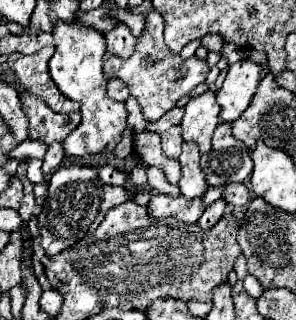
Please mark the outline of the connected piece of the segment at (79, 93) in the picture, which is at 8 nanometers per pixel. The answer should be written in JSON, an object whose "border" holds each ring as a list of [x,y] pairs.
{"border":[[[54,21],[54,55],[48,61],[50,77],[58,85],[60,93],[72,101],[78,101],[82,121],[80,125],[62,141],[66,155],[92,155],[100,153],[104,147],[114,147],[126,129],[126,107],[120,101],[106,97],[106,77],[102,73],[102,55],[106,53],[106,39],[94,27],[86,27],[78,21]]]}

